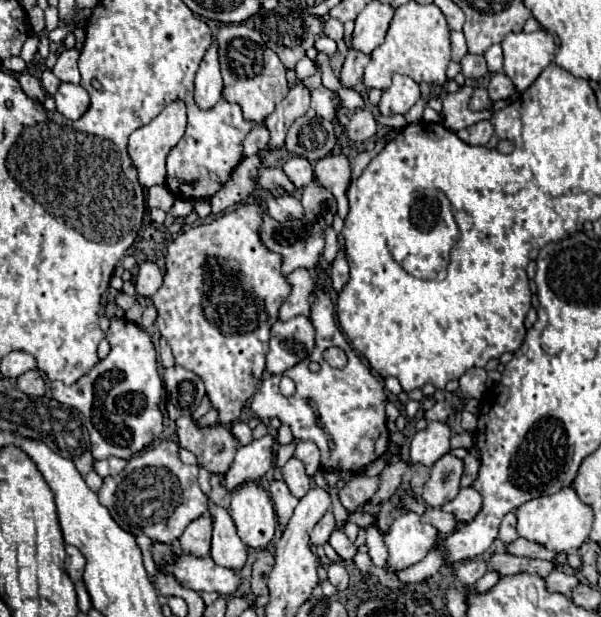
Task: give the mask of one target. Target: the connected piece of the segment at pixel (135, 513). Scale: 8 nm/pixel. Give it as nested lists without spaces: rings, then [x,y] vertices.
[[[156,440],[142,454],[134,454],[122,474],[104,480],[98,496],[122,530],[146,534],[154,542],[178,540],[184,528],[208,510],[208,498],[198,484],[198,466],[180,460],[180,446],[174,440]]]

